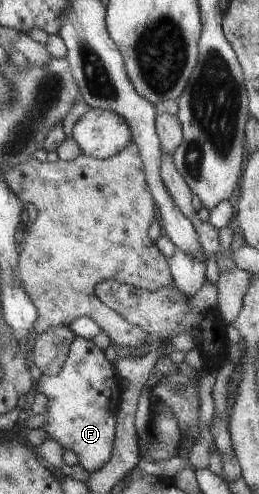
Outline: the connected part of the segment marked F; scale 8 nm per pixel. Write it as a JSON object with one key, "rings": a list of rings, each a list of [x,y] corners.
{"rings":[[[76,336],[63,370],[58,376],[44,374],[40,385],[37,385],[37,391],[44,393],[50,401],[48,413],[45,415],[47,422],[43,425],[44,429],[52,439],[56,439],[60,445],[73,451],[79,459],[79,466],[89,473],[102,469],[112,459],[117,436],[117,417],[121,410],[120,403],[124,391],[122,381],[116,367],[108,361],[105,350],[102,351],[89,339]]]}

